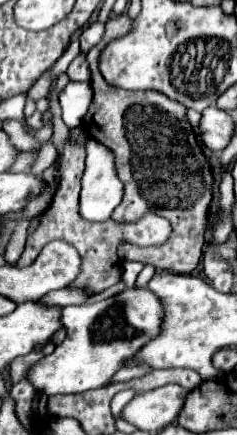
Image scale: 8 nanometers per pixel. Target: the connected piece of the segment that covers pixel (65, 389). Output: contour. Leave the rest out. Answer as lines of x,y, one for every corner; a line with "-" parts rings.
127,287
119,295
113,295
99,303
89,303
81,307
65,307
63,309
63,325
67,327
67,337
61,345
55,347
51,355
45,355
35,367
29,367
25,379
35,387
35,391
43,395
67,395
67,393
83,393
89,389
97,389
109,383
115,371
123,367
127,359
131,359
149,339
159,335
159,325
163,321
163,307
157,297
149,289

